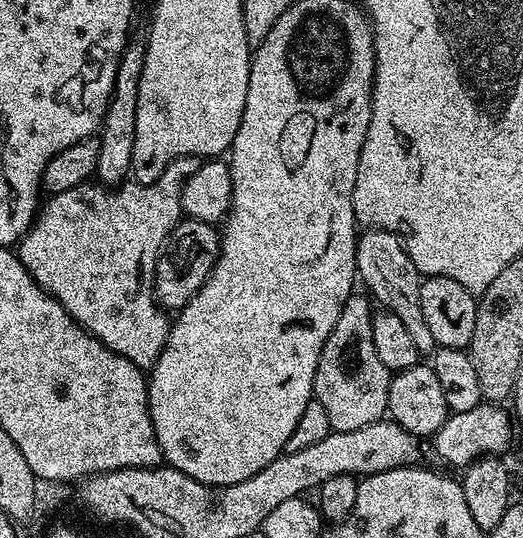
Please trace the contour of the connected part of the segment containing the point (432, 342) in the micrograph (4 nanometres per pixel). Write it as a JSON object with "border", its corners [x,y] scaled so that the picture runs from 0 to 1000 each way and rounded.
{"border":[[[700,424],[683,444],[683,511],[688,528],[694,526],[706,535],[704,550],[734,580],[753,582],[767,595],[771,610],[793,636],[799,658],[820,660],[837,647],[834,630],[816,608],[816,593],[809,593],[809,571],[801,571],[801,541],[809,515],[782,478],[782,468],[774,465],[769,442],[755,433],[742,433],[738,426]]]}

